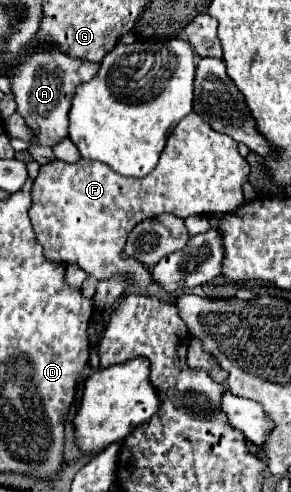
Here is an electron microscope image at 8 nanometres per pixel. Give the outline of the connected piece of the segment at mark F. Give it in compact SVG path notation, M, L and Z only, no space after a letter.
M192 112L168 136L158 166L144 180L124 180L106 164L90 160L78 160L74 164L54 160L44 164L32 188L30 220L36 242L44 248L48 260L78 264L96 282L120 276L126 278L130 288L150 288L154 284L152 272L142 262L124 254L124 244L132 228L162 212L180 218L234 212L246 204L242 186L248 182L248 174L250 166L238 154L234 140L212 130Z

